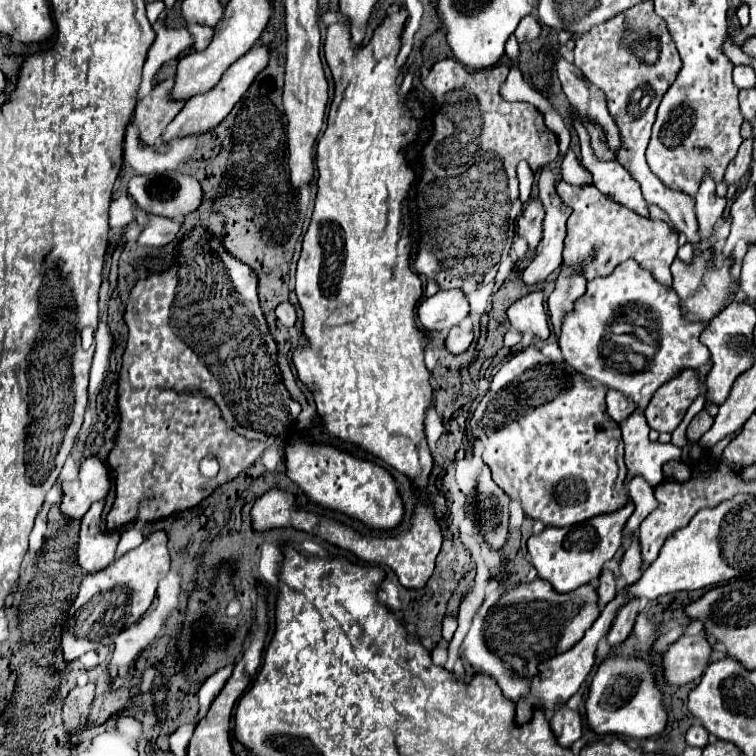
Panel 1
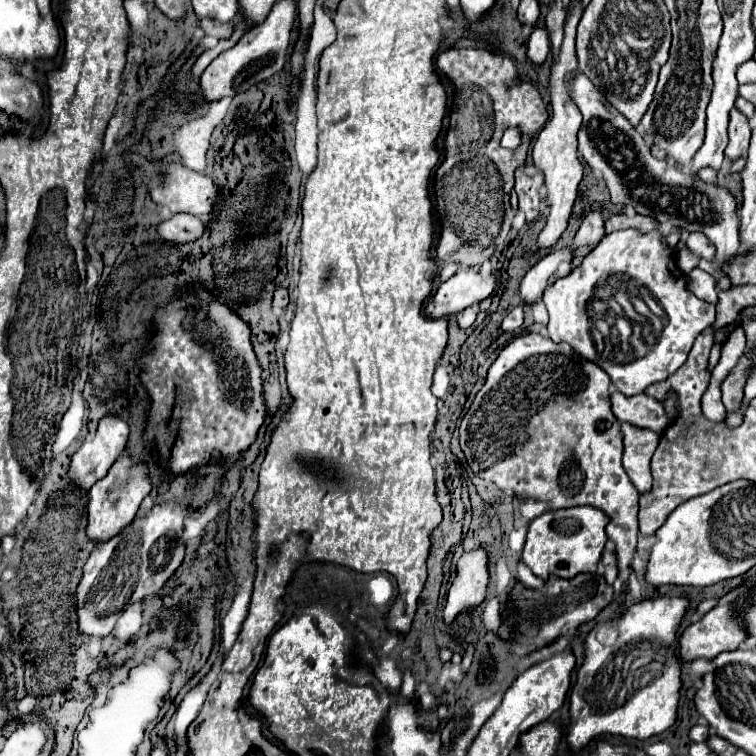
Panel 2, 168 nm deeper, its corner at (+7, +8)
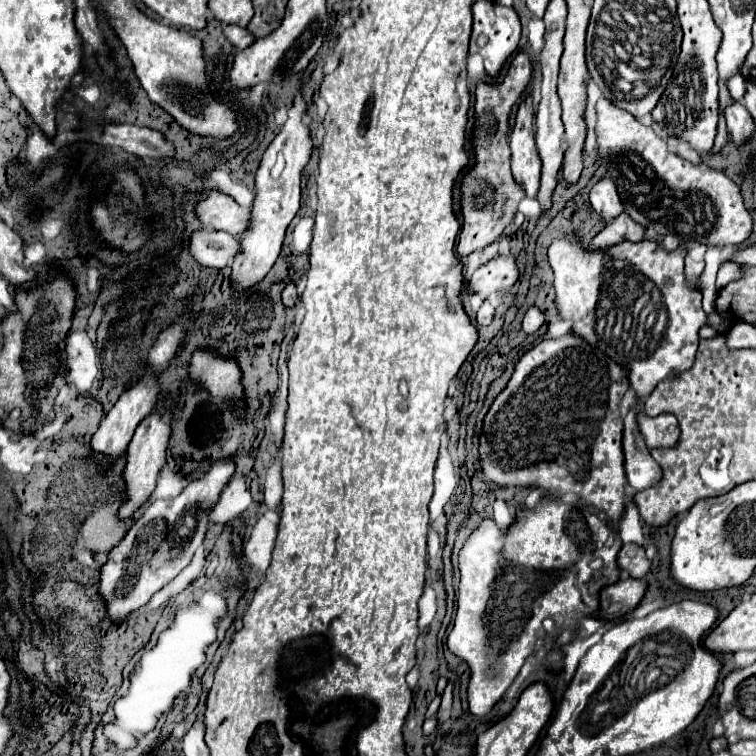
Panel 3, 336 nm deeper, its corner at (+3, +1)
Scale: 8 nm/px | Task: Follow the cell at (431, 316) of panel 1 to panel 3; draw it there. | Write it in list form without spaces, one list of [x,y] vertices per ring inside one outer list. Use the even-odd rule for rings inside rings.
[[[512,255],[496,257],[474,271],[472,279],[468,281],[468,291],[472,295],[480,295],[486,299],[492,293],[508,291],[518,281],[518,267]]]

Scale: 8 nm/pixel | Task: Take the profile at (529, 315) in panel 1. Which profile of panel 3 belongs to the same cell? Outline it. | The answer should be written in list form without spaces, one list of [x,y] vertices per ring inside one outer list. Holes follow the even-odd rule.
[[[622,213],[590,241],[588,249],[606,249],[622,241],[640,241],[640,239],[644,239],[644,229],[638,223],[634,223],[626,213]]]

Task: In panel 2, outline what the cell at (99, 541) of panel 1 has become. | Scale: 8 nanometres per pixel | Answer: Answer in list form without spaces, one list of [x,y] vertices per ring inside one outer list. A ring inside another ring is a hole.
[[[122,452],[122,456],[112,464],[108,474],[90,488],[88,536],[102,542],[118,534],[118,530],[126,528],[134,520],[142,500],[150,494],[150,490],[152,490],[152,482],[150,482],[148,466],[144,462],[134,462],[128,452]]]

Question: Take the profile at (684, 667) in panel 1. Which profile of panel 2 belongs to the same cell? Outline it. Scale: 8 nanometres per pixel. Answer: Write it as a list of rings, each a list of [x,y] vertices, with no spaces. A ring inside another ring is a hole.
[[[738,588],[731,590],[719,600],[716,608],[712,608],[702,620],[690,624],[682,632],[682,636],[680,636],[680,658],[684,662],[692,662],[692,660],[698,660],[698,658],[716,658],[720,652],[740,648],[740,644],[748,638],[746,626],[740,620],[740,612],[734,607],[737,597],[742,592],[744,590]]]

